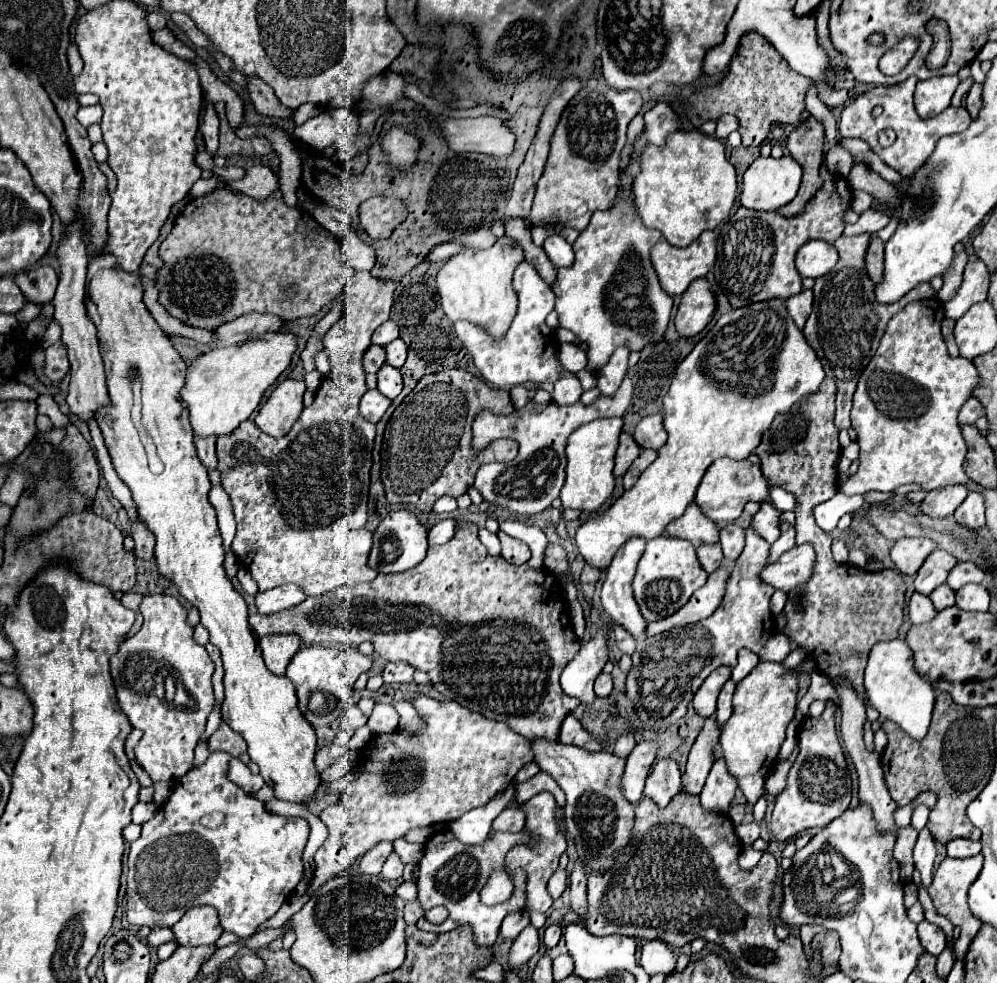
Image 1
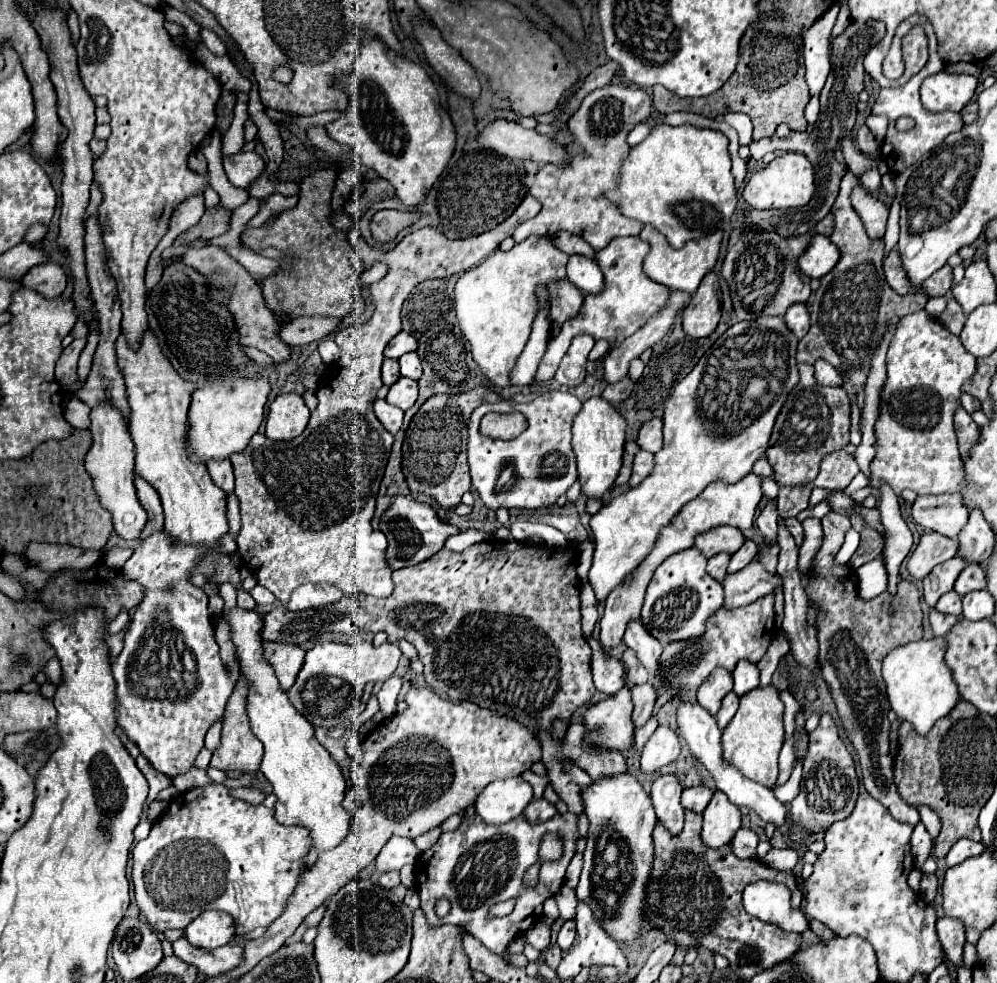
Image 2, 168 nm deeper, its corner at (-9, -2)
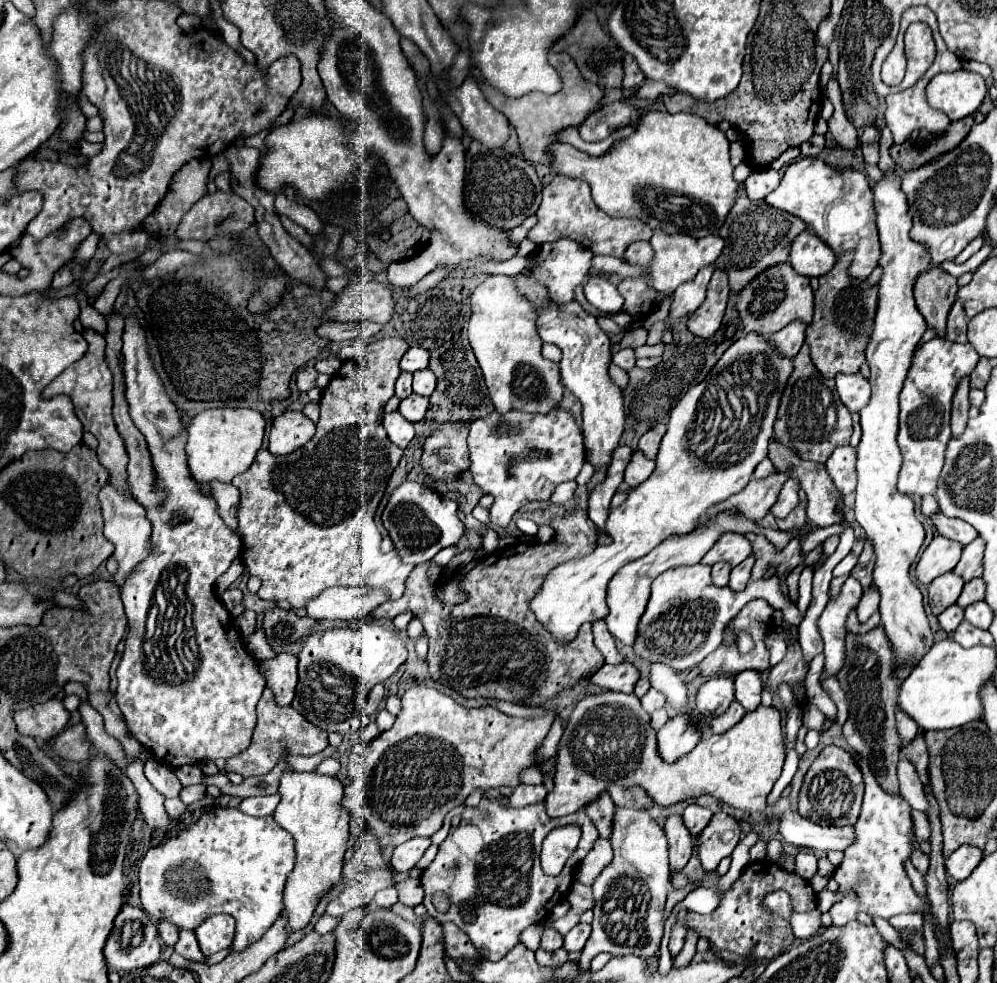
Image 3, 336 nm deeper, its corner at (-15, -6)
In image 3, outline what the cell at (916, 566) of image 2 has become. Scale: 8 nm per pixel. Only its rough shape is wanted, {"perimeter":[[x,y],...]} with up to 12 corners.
{"perimeter":[[936,535],[916,565],[930,585],[960,561],[962,545]]}

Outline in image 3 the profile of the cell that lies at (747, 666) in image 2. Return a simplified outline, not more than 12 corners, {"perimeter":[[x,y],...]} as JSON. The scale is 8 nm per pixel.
{"perimeter":[[758,671],[734,677],[736,701],[746,711],[760,705],[762,679]]}

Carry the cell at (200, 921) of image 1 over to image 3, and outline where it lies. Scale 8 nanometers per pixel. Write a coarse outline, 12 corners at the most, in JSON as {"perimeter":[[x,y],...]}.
{"perimeter":[[212,915],[196,937],[204,955],[228,949],[236,921]]}

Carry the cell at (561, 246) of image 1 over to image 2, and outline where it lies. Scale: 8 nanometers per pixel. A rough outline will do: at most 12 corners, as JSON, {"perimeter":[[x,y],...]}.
{"perimeter":[[570,255],[568,279],[584,293],[602,289],[594,259]]}

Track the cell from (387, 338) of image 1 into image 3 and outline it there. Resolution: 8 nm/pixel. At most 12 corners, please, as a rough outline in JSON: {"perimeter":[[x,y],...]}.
{"perimeter":[[410,347],[400,361],[402,371],[426,369],[428,351]]}

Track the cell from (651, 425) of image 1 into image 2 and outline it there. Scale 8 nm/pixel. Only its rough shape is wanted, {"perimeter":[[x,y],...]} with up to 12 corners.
{"perimeter":[[662,419],[644,423],[636,443],[658,453],[664,445]]}

